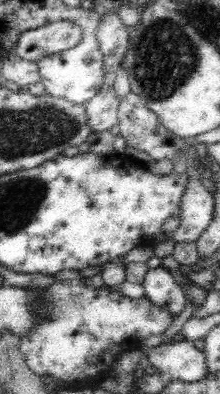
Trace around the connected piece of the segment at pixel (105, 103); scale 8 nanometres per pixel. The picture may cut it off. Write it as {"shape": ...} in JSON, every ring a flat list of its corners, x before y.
{"shape":[[106,85,97,92,98,94,85,104,85,124,91,133,109,131,118,124,119,101,114,90]]}

